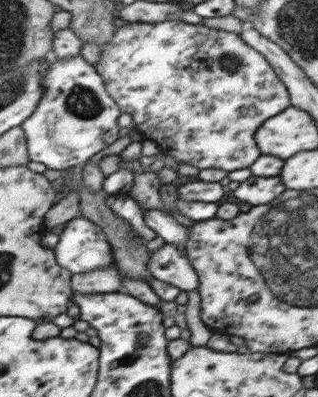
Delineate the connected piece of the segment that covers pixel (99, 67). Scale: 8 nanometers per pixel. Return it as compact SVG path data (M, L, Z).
M120 22L117 29L112 40L102 46L95 68L116 105L122 112L132 115L142 141L154 141L165 155L199 170L206 167L222 171L246 169L260 157L254 141L256 129L266 119L291 106L287 87L262 54L246 45L236 33L208 28L204 24Z

